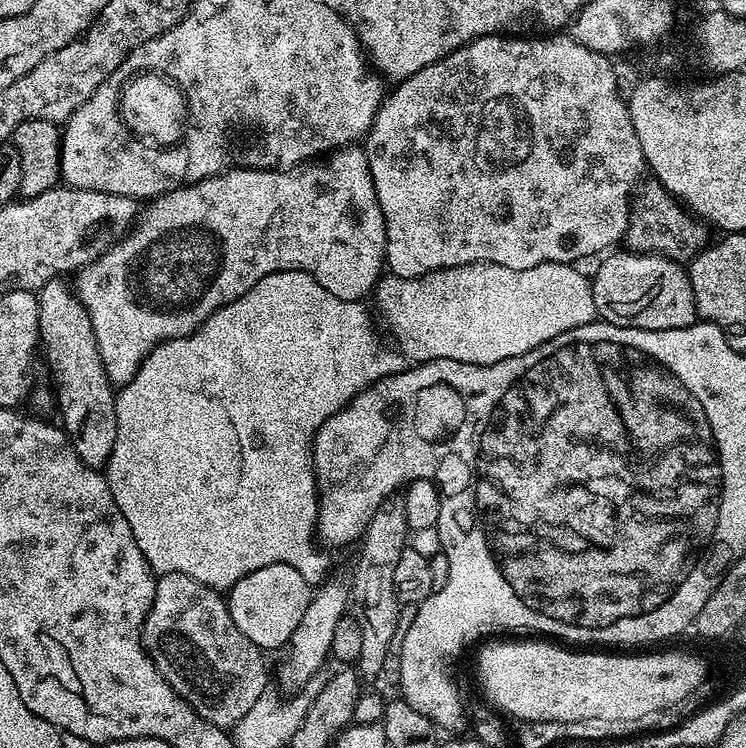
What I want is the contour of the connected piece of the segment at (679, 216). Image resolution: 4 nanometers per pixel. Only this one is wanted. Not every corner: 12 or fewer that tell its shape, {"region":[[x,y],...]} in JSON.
{"region":[[661,184],[632,198],[627,247],[693,260],[709,229]]}

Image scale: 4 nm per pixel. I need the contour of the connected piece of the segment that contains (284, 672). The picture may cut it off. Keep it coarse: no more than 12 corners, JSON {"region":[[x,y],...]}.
{"region":[[325,579],[286,645],[280,684],[299,691],[330,656],[350,588]]}

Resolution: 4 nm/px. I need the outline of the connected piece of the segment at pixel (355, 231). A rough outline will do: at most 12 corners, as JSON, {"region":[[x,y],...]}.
{"region":[[363,147],[166,192],[75,273],[113,385],[262,277],[363,301]]}

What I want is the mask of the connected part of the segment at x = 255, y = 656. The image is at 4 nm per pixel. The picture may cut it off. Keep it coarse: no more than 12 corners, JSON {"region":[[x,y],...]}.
{"region":[[166,572],[140,639],[214,726],[266,695],[217,589]]}

